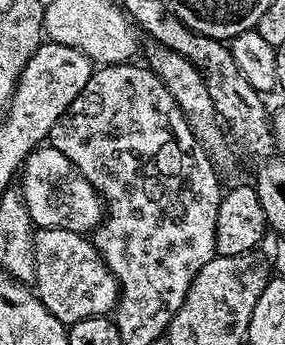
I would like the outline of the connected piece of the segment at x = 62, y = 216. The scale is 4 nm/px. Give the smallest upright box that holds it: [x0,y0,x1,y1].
[19,146,103,234]

